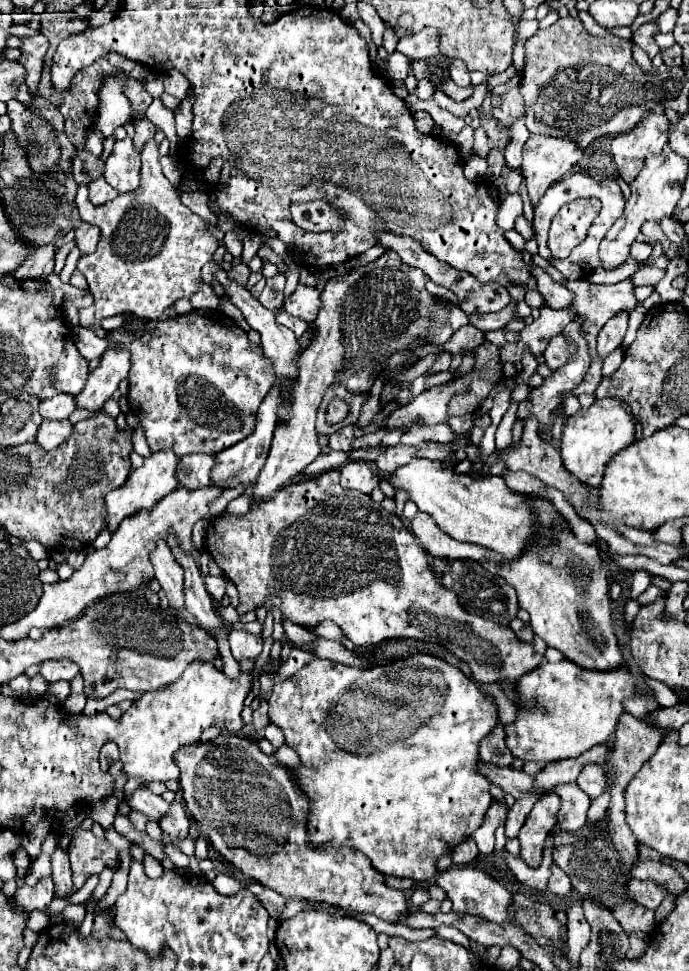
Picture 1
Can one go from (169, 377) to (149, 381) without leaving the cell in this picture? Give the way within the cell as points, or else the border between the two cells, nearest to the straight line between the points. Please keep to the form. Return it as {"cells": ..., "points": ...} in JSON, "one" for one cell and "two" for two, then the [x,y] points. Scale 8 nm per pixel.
{"cells":"one","points":[[159,385]]}

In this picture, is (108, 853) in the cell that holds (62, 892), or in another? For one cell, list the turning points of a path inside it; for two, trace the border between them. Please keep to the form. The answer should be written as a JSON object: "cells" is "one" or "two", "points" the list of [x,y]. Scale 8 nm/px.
{"cells":"two","points":[[69,853],[69,862],[71,863],[73,873],[72,881],[74,891]]}

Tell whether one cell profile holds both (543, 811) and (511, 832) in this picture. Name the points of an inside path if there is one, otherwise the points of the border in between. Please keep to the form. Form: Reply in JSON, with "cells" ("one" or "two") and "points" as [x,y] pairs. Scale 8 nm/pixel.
{"cells":"two","points":[[517,838],[520,829],[524,826],[524,823],[527,821],[530,811],[532,811],[532,809],[534,808],[534,805],[536,804],[538,797]]}

